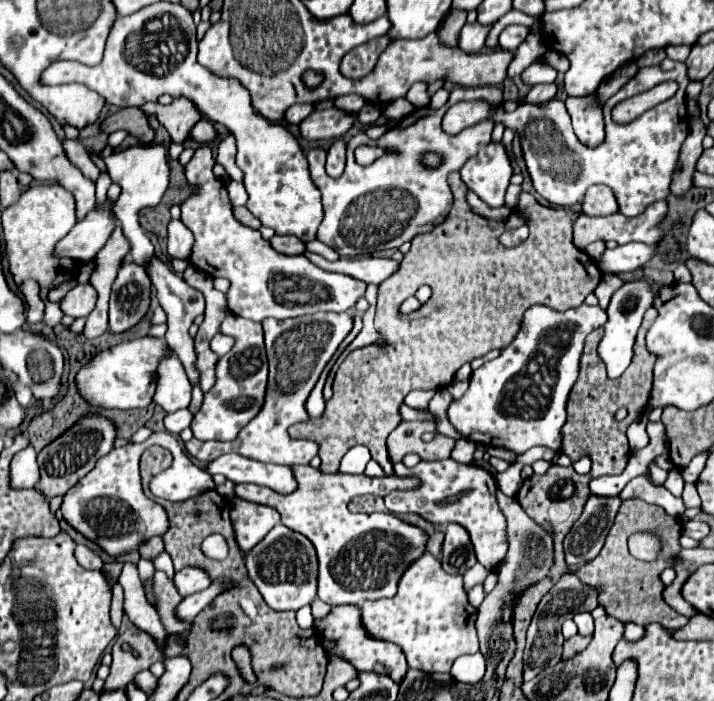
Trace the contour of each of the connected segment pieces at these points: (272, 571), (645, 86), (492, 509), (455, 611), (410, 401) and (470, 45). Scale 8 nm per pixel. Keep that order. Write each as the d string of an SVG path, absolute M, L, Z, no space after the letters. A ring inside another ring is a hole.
M284 524L274 526L262 542L258 542L246 556L248 576L260 590L262 598L272 610L298 610L312 604L318 586L318 558L312 542L302 534L286 528Z
M668 58L656 66L640 68L640 74L636 74L636 78L632 78L604 104L602 110L607 135L604 142L596 148L588 148L578 142L570 114L560 100L550 100L538 106L522 106L522 114L508 114L502 102L498 106L492 106L486 100L453 105L443 117L442 128L448 134L458 134L468 126L492 118L494 124L504 124L504 128L510 128L514 134L520 136L520 146L532 184L536 192L552 206L574 206L582 200L588 186L606 184L612 188L618 200L618 210L628 218L634 218L636 214L642 214L652 202L664 200L670 194L670 184L676 172L676 162L680 158L680 148L688 136L686 78L686 64ZM664 80L678 82L678 92L670 100L660 102L630 124L620 126L614 122L611 111L616 102L650 90Z
M452 458L438 460L438 462L422 460L414 468L406 468L404 464L396 464L394 474L398 478L420 478L420 486L416 490L394 490L392 494L388 494L384 498L388 512L392 512L392 514L412 512L412 514L418 514L424 520L432 522L434 526L446 526L450 522L460 524L468 530L470 540L472 540L474 550L476 550L476 556L478 556L478 562L484 564L486 570L494 570L496 564L504 560L506 550L508 550L506 520L496 504L498 487L492 474L476 464L458 464ZM466 488L470 488L470 494L462 496L458 502L446 504L446 506L438 504L438 500L444 500L444 498L458 494L460 490L466 490Z
M430 554L420 556L416 562L412 562L412 566L408 566L408 570L404 570L396 596L380 598L376 602L364 602L362 622L370 636L398 644L406 654L408 666L422 672L450 672L450 666L458 656L478 652L478 636L474 628L476 608L468 602L468 596L462 588L462 576L446 574L440 568L440 560Z
M412 390L408 396L406 396L406 404L410 406L410 408L428 408L428 402L430 402L430 398L436 394L436 390Z
M466 24L462 28L462 34L460 34L460 40L458 40L458 46L464 50L464 52L478 52L484 48L484 40L488 36L488 30L490 26L482 26L482 24Z

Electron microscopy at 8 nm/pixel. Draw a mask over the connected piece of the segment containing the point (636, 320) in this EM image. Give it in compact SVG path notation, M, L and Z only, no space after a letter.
M632 280L632 282L626 282L610 300L610 306L608 306L608 322L604 326L604 338L598 346L598 352L600 352L600 358L602 362L606 364L606 370L608 370L608 376L611 379L620 377L623 372L628 368L634 355L633 346L635 343L638 329L640 328L640 322L642 322L642 316L644 312L650 308L652 304L652 294L648 290L648 282L646 280Z

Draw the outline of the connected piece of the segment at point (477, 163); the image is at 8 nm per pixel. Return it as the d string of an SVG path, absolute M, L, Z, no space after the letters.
M502 144L484 146L474 158L470 158L462 170L464 184L482 198L488 206L504 204L504 192L510 184L512 166Z

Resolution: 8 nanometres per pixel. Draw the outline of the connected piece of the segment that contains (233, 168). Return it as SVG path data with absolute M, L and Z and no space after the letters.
M226 136L226 138L222 138L220 144L218 144L216 162L222 164L222 166L226 168L228 176L230 176L232 180L242 182L242 170L236 166L234 156L236 156L236 140L234 140L234 136Z

